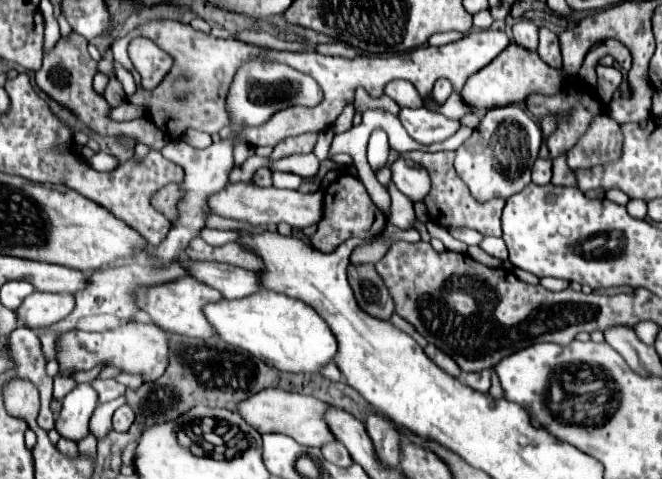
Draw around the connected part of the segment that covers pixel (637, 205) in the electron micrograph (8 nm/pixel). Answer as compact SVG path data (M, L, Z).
M630 199L628 205L626 205L626 209L636 219L644 219L646 217L646 203L640 201L640 199Z

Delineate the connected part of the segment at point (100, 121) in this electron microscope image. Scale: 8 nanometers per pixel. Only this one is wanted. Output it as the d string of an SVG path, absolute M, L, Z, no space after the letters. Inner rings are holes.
M74 31L70 33L68 39L60 37L58 43L50 51L44 51L44 63L42 63L40 71L36 73L36 85L42 91L46 91L46 95L56 99L58 103L70 107L78 115L78 119L92 131L96 131L100 135L130 135L138 143L144 143L144 145L160 151L166 143L170 143L170 137L164 137L164 133L160 133L156 129L156 125L152 125L150 121L144 121L144 117L134 119L134 121L120 121L120 123L110 119L112 107L106 103L106 99L102 95L98 95L92 89L92 77L98 71L98 63L88 55L86 47L88 47L88 41Z

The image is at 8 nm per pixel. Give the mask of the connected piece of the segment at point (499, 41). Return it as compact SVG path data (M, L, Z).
M486 29L486 31L470 31L464 39L442 45L442 47L422 47L422 49L412 49L408 53L400 53L394 57L354 57L354 59L346 59L346 57L326 57L320 55L316 51L300 51L300 53L292 53L292 51L274 51L274 59L292 65L294 69L300 69L308 75L312 75L320 87L324 89L324 101L314 107L314 109L306 109L306 107L290 107L284 109L280 113L276 113L266 125L258 127L258 129L248 129L244 133L246 143L258 147L258 145L270 145L274 147L276 143L280 143L286 137L294 137L294 135L302 135L302 133L320 133L324 129L328 129L338 115L342 113L342 109L354 101L354 93L358 87L364 87L366 93L370 97L382 97L384 95L384 87L386 83L394 81L394 79L404 79L410 81L416 91L426 97L436 79L448 79L454 87L454 91L460 91L462 85L466 83L466 79L480 71L484 65L488 65L488 61L492 61L496 55L500 55L502 49L506 49L508 45L508 37L504 31L494 31L494 29Z

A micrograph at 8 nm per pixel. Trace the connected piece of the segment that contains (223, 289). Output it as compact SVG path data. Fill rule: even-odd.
M192 261L192 277L220 291L226 299L248 297L260 289L260 279L254 271L226 263Z

